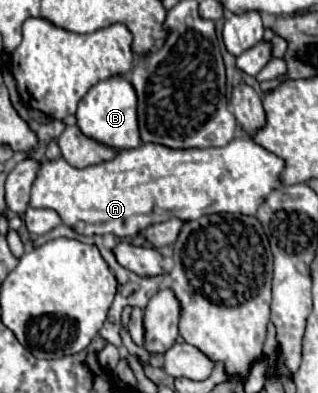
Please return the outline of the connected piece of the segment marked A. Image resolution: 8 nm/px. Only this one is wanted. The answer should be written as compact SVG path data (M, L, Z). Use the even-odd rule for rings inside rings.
M236 137L224 147L188 151L172 151L156 143L142 143L136 149L120 151L110 161L90 165L84 169L72 167L62 157L42 159L36 179L32 183L30 207L54 209L60 215L60 219L80 235L114 233L116 237L134 237L148 225L168 221L172 217L190 221L212 213L256 215L256 209L260 207L260 203L264 203L270 191L282 187L282 171L284 161L278 155L254 143L250 137Z

